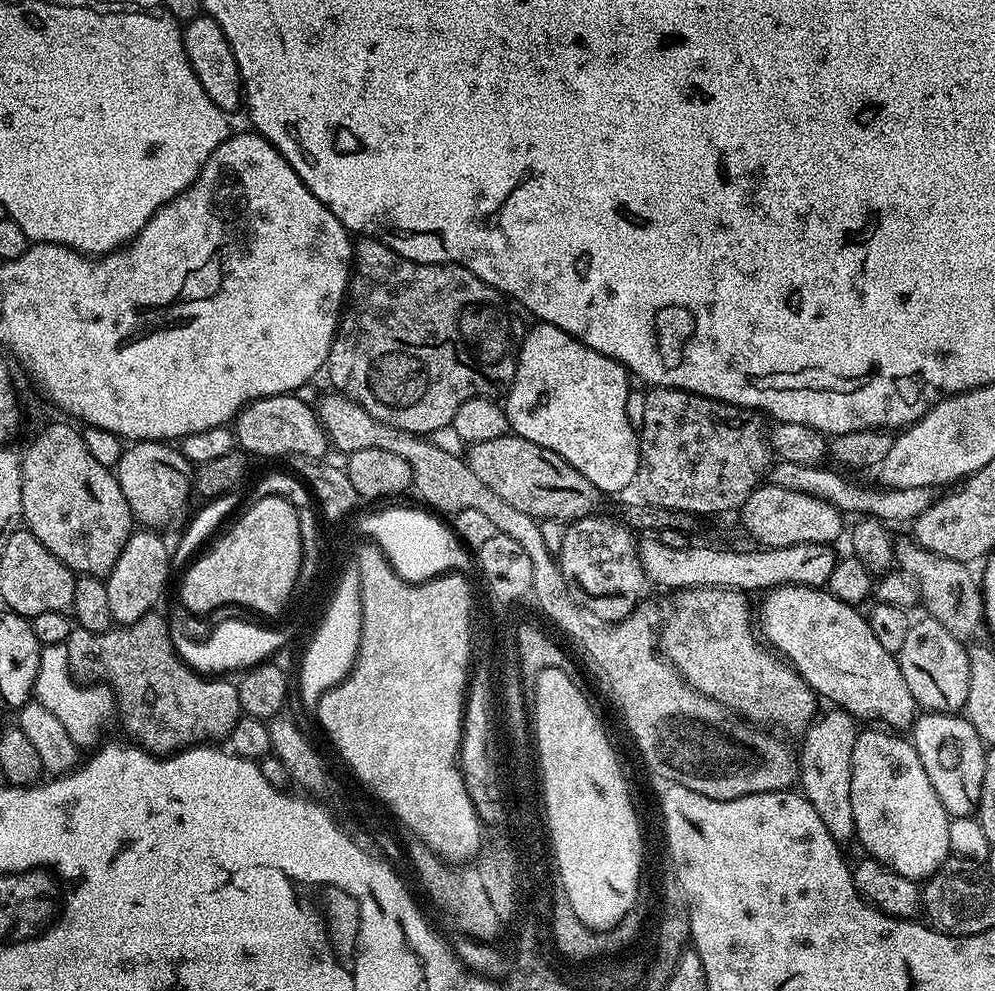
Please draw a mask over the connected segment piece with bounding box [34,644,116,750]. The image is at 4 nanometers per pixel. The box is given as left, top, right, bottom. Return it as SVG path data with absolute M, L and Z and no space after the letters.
M49 644L40 649L40 665L36 675L35 699L66 726L66 734L70 734L77 749L93 747L102 730L106 714L115 707L115 692L106 682L96 682L94 686L83 688L76 684L73 665L70 663L67 647L64 644Z

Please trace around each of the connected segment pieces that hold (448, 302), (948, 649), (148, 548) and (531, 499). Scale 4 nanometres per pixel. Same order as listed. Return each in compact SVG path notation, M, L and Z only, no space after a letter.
M360 238L354 244L354 267L350 281L350 296L346 307L341 311L340 322L336 325L336 337L328 351L328 363L326 373L332 379L332 384L337 393L358 402L374 418L378 418L384 424L394 426L398 430L406 430L417 434L430 434L442 426L452 423L454 414L458 414L458 406L475 396L496 398L501 395L511 384L516 373L516 356L520 352L521 333L516 333L516 320L508 309L509 301L496 289L491 288L486 282L482 282L470 270L466 270L461 264L423 264L408 260L398 255L390 246L386 246L381 240Z
M923 618L911 625L898 653L902 678L910 686L917 705L929 712L959 713L970 694L970 658L964 642L954 638L949 630L931 618Z
M136 530L128 537L126 546L122 554L114 562L112 571L107 573L106 583L110 594L110 614L117 625L133 624L138 622L148 612L157 607L160 595L164 592L164 587L168 584L168 556L170 560L170 544L163 540L161 533L156 530Z
M505 434L469 445L466 459L474 474L494 494L536 519L571 522L591 516L599 509L602 493L585 475L579 474L560 455L521 436Z

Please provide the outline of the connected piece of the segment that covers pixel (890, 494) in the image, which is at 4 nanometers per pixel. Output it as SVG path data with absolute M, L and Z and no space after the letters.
M780 460L773 465L772 482L784 489L798 490L800 493L809 493L811 496L820 497L824 501L830 502L841 513L858 512L857 515L873 516L890 524L915 521L922 510L928 508L934 499L933 489L928 487L868 488L848 480L842 476L843 473L837 469L834 470L828 469L828 466L801 466L797 463Z

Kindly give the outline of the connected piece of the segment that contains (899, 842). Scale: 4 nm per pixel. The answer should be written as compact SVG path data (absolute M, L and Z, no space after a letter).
M868 726L859 733L854 742L852 759L852 781L850 782L850 806L854 814L856 827L855 839L865 848L867 855L894 869L898 874L917 882L923 882L933 876L943 866L950 855L950 830L948 811L938 802L930 778L918 758L911 739L902 737L892 730L880 726Z

